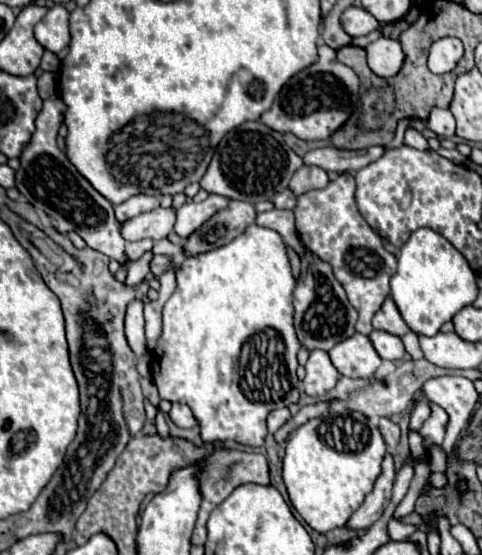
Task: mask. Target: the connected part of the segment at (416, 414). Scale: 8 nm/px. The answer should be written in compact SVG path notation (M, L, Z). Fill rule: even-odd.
M428 401L416 403L416 407L414 407L414 411L412 411L412 417L410 417L410 429L418 431L418 429L422 427L422 423L424 423L430 415L432 415L432 409L430 409Z

